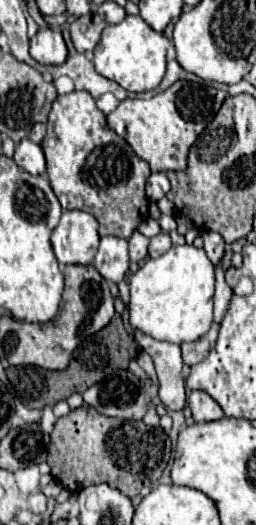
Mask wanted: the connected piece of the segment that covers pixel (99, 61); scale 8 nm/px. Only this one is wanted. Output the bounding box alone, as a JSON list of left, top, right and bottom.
[93,16,171,92]

